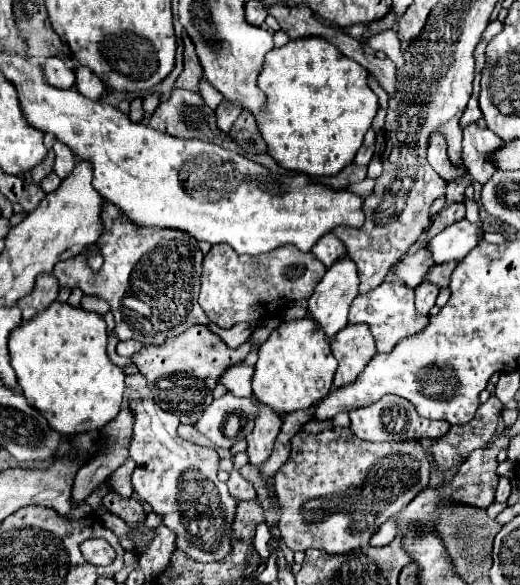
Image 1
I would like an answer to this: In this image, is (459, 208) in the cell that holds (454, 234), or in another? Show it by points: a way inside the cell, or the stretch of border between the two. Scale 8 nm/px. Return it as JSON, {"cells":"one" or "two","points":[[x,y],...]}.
{"cells":"two","points":[[427,242],[435,237],[437,233],[443,231],[445,227],[466,218]]}

